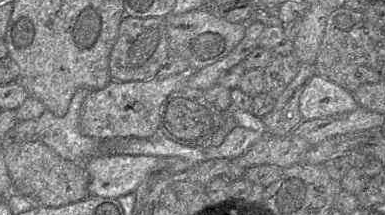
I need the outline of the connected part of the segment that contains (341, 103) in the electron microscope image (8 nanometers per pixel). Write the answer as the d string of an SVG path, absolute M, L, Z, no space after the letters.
M317 72L304 85L299 98L299 110L304 120L348 113L358 107L352 92Z

